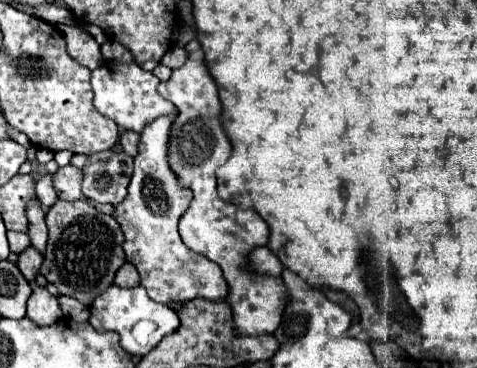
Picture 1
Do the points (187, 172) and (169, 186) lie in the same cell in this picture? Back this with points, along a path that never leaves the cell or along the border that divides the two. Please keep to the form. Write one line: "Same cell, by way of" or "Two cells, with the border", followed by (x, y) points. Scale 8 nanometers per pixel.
Two cells, with the border (174, 120), (169, 133), (168, 164), (171, 166), (171, 171), (178, 177), (180, 186), (192, 191), (191, 202), (178, 224), (182, 240)

